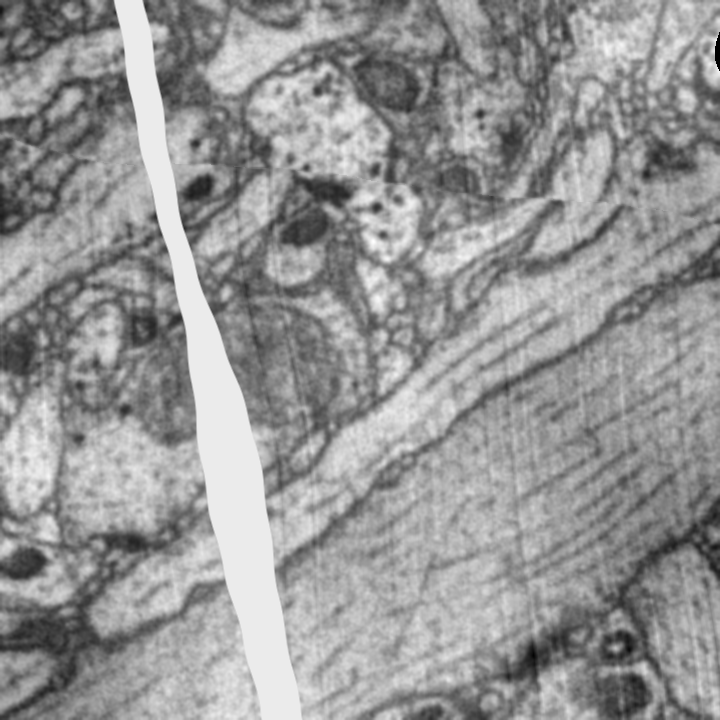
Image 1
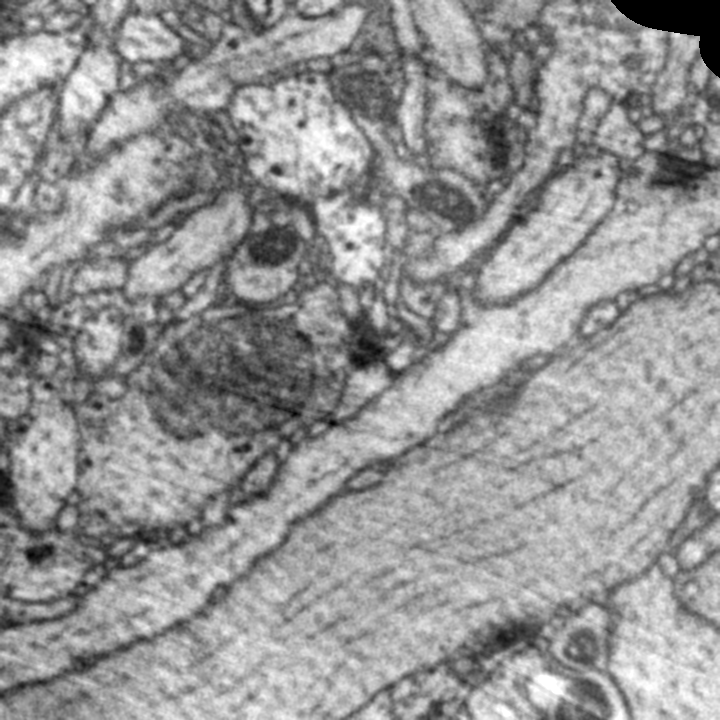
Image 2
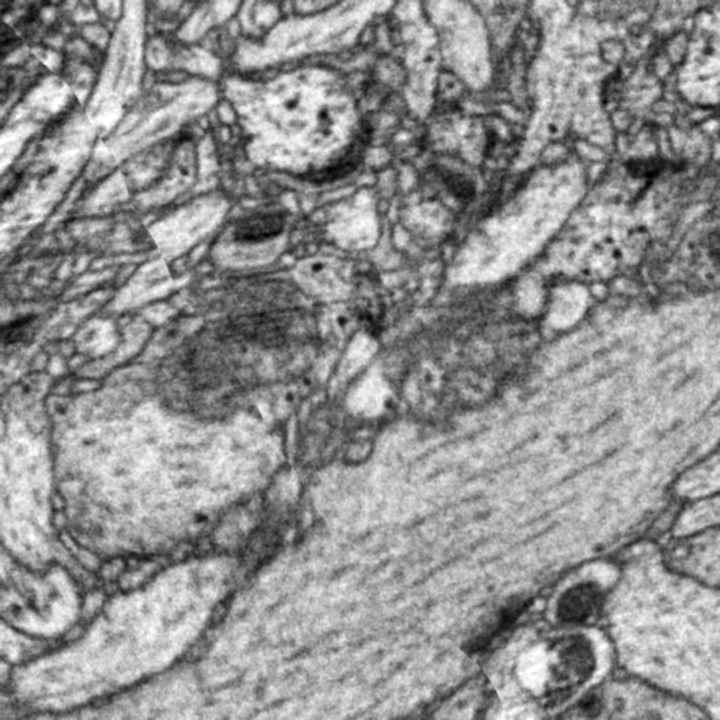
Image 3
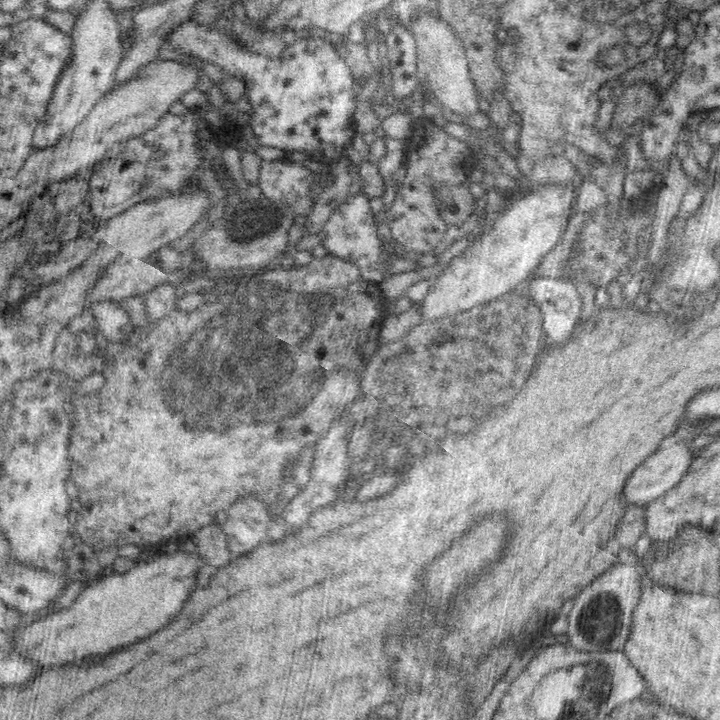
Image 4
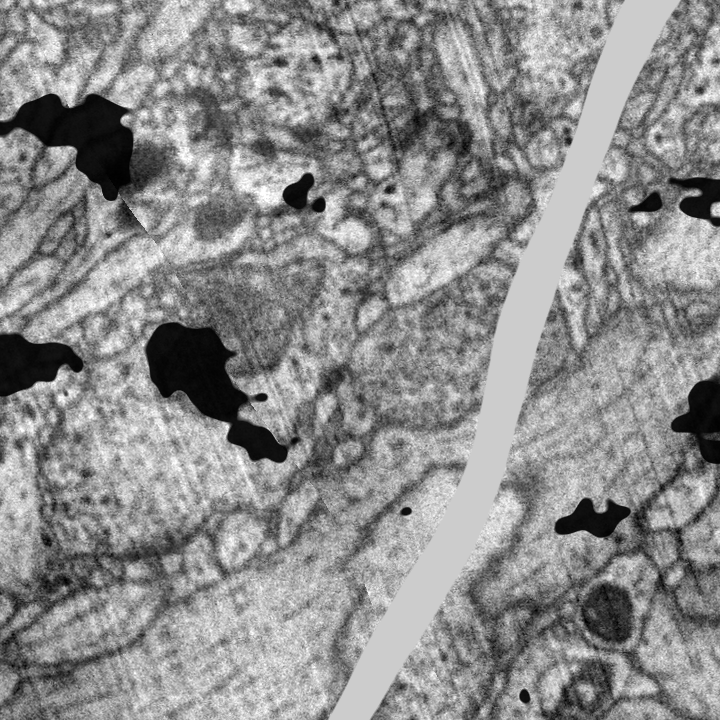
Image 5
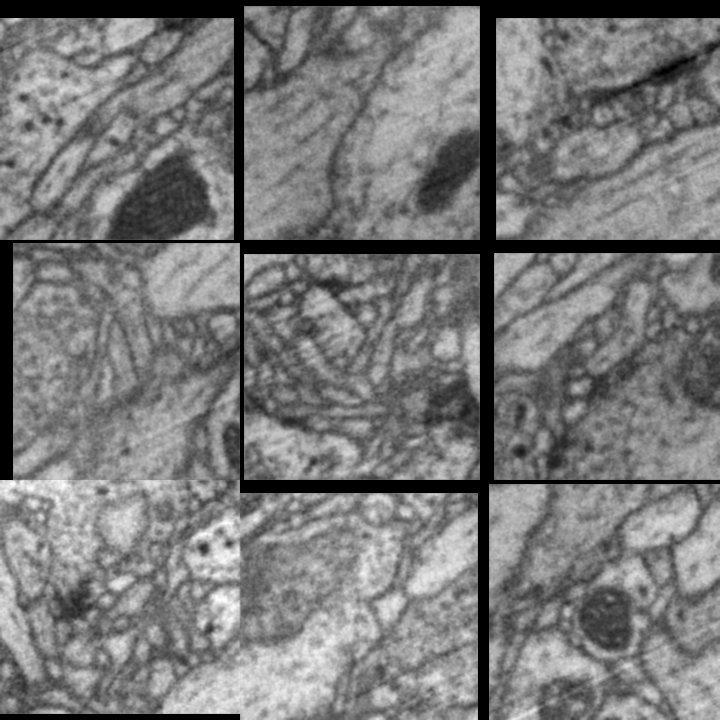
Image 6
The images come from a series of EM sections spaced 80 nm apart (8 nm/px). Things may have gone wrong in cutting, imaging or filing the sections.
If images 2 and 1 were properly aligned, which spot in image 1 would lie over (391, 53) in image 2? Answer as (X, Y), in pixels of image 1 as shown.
(415, 48)

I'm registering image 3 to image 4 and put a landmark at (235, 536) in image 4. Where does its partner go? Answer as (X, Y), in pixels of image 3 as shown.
(256, 544)

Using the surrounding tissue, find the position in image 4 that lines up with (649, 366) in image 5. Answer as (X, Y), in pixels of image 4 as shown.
(625, 368)

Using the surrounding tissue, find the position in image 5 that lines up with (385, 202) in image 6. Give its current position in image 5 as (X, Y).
(410, 701)

